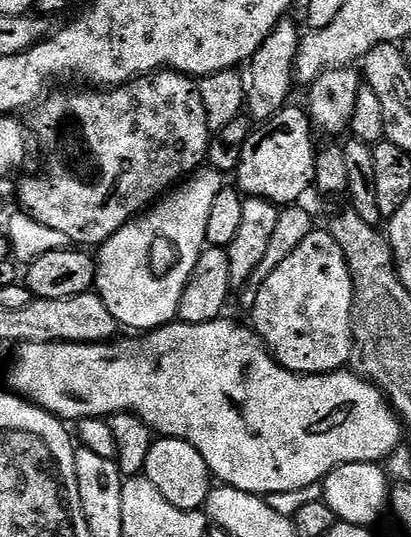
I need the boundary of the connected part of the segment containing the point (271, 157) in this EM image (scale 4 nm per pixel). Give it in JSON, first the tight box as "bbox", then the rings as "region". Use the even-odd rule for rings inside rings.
{"bbox":[234,104,317,208],"region":[[[289,104],[280,110],[269,122],[261,122],[253,129],[246,140],[246,148],[242,148],[242,160],[234,171],[235,185],[249,198],[261,198],[274,202],[283,208],[301,201],[300,197],[309,189],[313,189],[316,180],[316,151],[317,143],[312,143],[314,127],[307,109],[300,110],[295,104]]]}

